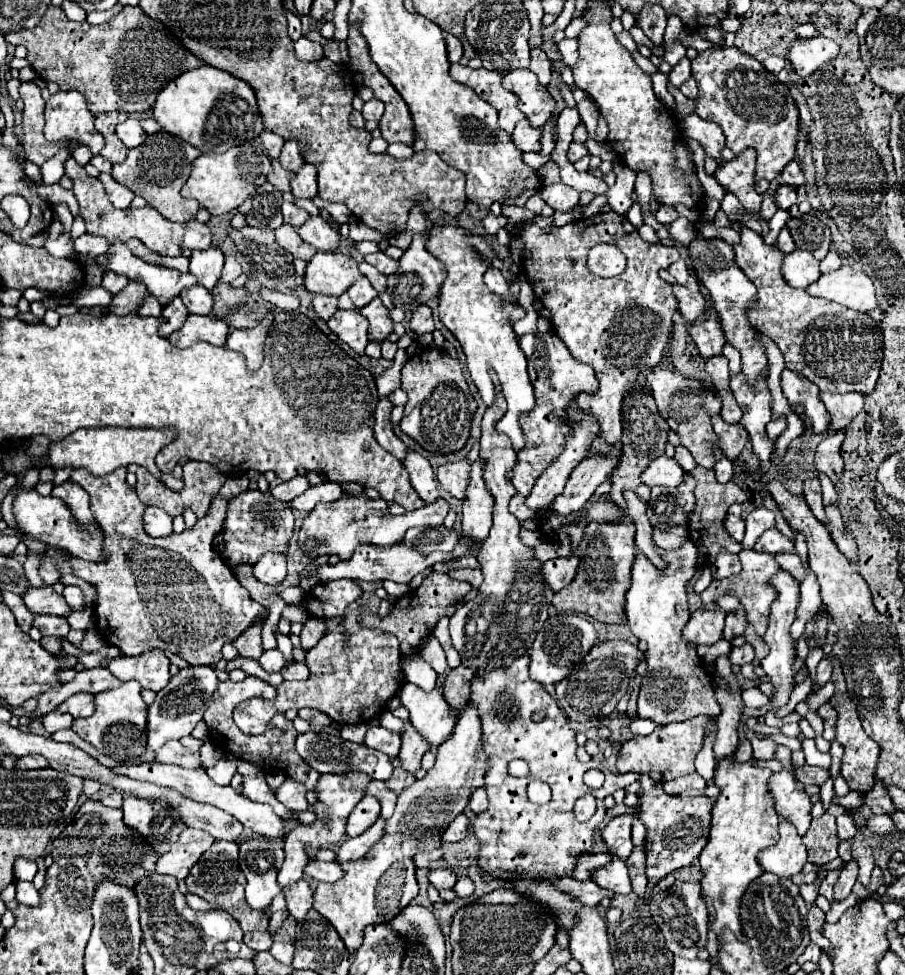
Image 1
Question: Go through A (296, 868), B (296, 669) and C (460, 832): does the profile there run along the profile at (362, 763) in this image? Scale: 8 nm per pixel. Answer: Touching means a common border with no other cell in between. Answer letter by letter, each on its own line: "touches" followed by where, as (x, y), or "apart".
A: touches (348, 771)
B: apart
C: apart

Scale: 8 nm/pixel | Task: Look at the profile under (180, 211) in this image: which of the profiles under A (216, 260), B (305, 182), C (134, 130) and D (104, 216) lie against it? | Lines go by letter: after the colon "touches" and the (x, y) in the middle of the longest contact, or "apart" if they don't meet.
A: apart
B: apart
C: touches (139, 144)
D: touches (166, 217)

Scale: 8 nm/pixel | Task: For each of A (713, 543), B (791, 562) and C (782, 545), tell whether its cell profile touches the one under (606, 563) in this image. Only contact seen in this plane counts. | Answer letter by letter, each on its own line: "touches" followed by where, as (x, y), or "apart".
A: apart
B: apart
C: apart

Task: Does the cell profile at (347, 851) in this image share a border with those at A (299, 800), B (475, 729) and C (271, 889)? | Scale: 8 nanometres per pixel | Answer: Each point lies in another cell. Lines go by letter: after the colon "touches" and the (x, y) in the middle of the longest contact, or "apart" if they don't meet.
A: apart
B: touches (370, 849)
C: apart

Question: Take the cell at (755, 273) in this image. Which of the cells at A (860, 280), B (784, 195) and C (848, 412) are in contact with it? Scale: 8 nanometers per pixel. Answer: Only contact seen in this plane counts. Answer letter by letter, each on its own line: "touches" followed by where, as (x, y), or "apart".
A: touches (834, 302)
B: apart
C: touches (843, 393)

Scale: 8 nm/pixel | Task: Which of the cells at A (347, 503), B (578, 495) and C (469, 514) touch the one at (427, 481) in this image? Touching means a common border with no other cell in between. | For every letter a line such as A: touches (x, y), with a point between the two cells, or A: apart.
A: touches (434, 501)
B: apart
C: apart

